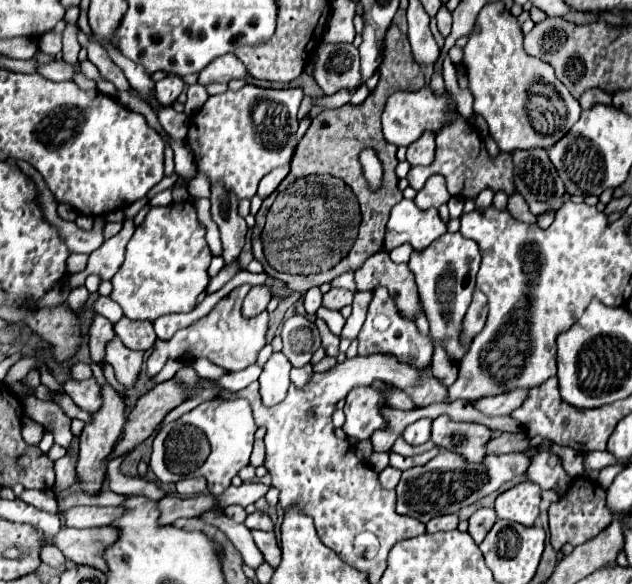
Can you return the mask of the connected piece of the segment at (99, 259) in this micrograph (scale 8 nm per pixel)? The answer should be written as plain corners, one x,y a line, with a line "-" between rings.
126,218
124,228
118,232
118,236
106,240
98,250
94,250
90,254
90,260
88,260
85,270
70,275
70,286
72,288
82,286
85,278
90,274
98,274
102,280
112,280
112,276
118,272
118,268
124,262
124,250
126,250
126,244
128,244
132,232
134,232
134,222
132,218

